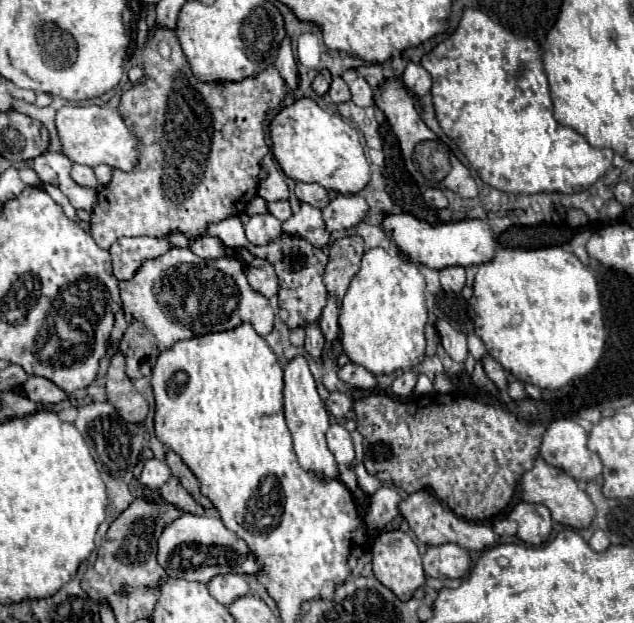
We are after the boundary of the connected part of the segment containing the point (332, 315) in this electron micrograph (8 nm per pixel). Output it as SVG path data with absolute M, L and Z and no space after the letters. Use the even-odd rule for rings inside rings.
M329 297L325 309L323 309L323 315L321 315L321 321L319 321L319 327L321 327L321 333L325 335L325 341L335 341L337 339L337 317L339 317L339 309L333 301L333 297Z

